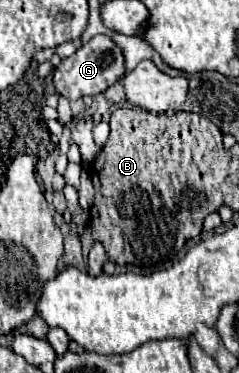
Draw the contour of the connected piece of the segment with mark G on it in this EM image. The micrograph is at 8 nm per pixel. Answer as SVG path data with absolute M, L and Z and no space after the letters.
M94 36L88 44L80 46L70 58L62 60L54 70L54 88L60 96L68 100L78 100L84 96L102 94L124 74L124 56L120 48L108 36Z

